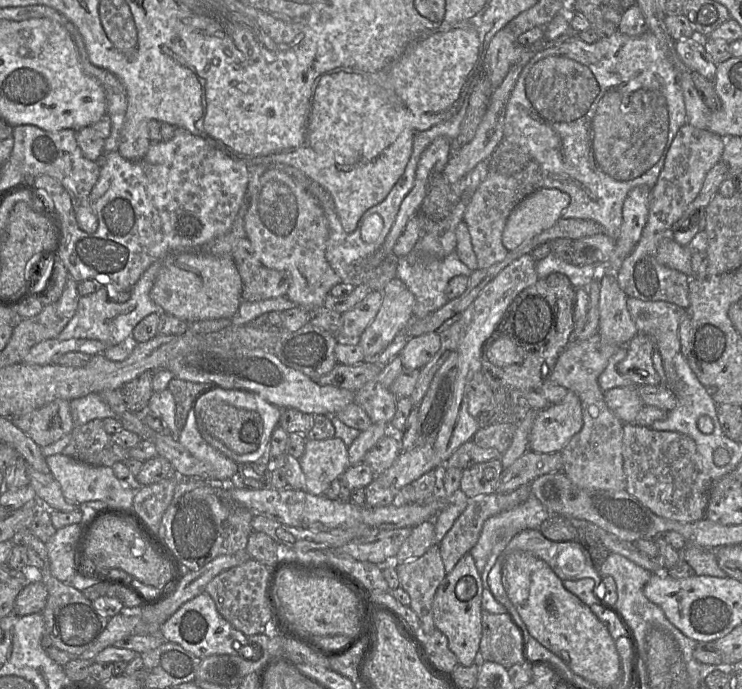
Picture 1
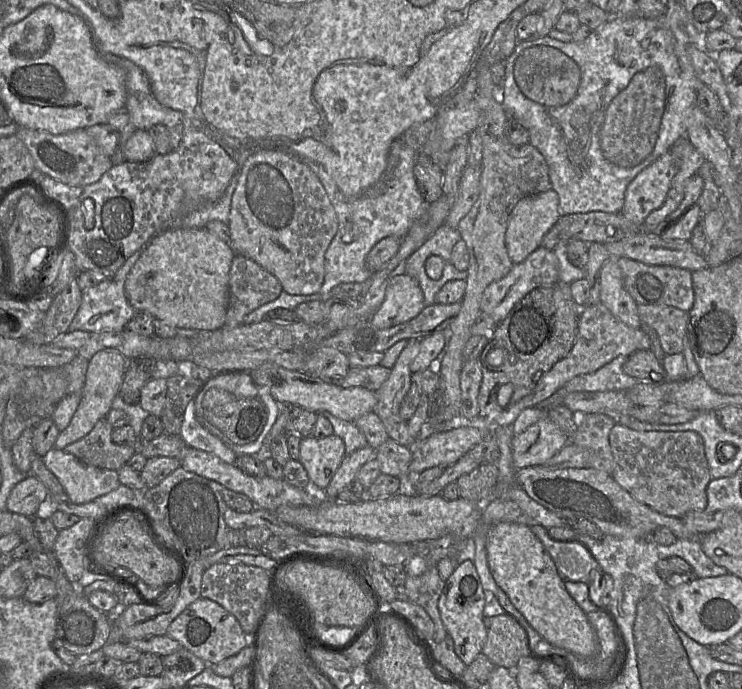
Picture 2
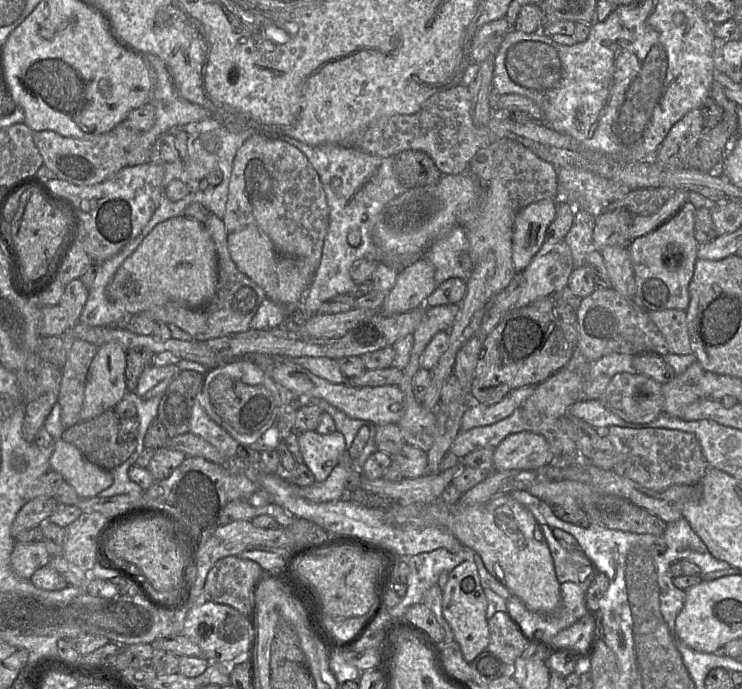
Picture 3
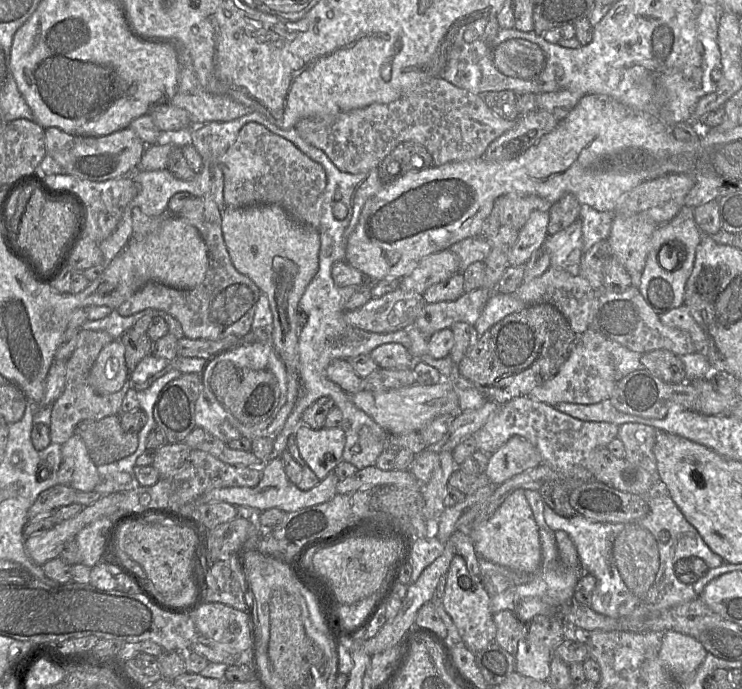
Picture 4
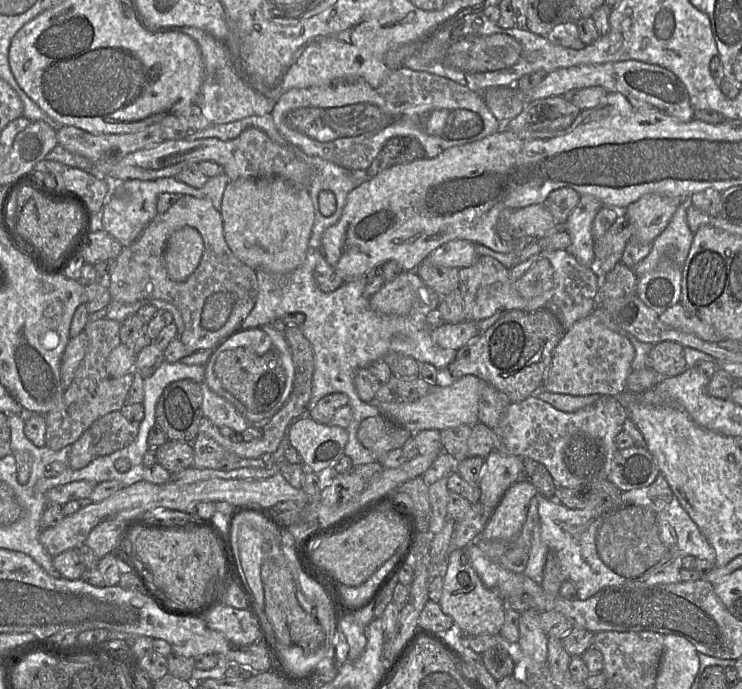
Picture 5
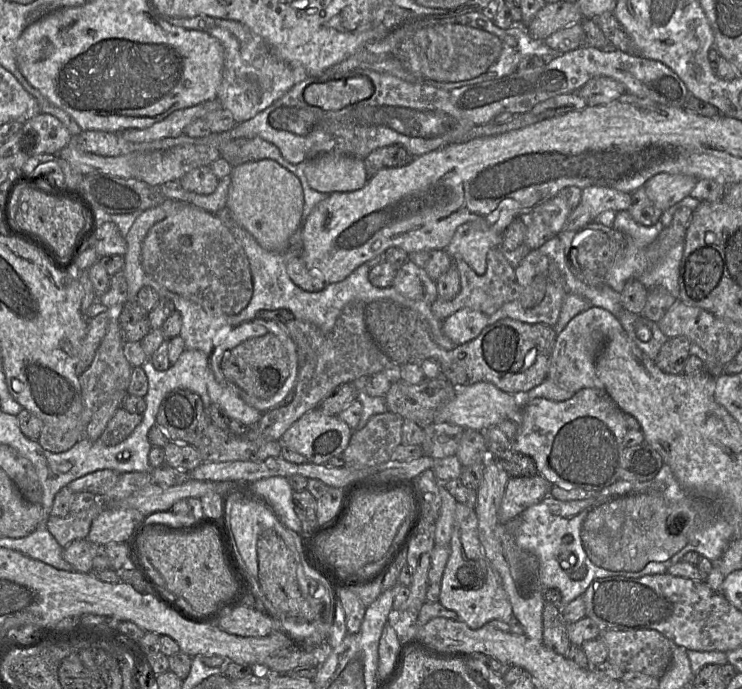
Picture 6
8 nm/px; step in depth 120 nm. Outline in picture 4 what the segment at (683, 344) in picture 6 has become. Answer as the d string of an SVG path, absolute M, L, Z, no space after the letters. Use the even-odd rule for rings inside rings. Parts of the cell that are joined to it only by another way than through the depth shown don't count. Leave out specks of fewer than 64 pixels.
M659 349L642 354L640 361L647 370L668 383L686 382L686 372L680 357Z

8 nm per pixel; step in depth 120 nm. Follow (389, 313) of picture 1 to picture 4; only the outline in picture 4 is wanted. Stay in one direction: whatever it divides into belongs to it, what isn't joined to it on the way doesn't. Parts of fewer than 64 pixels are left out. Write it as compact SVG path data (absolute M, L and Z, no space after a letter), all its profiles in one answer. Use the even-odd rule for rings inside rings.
M450 250L433 253L411 268L401 279L398 288L424 294L432 285L440 283L459 272L459 259Z

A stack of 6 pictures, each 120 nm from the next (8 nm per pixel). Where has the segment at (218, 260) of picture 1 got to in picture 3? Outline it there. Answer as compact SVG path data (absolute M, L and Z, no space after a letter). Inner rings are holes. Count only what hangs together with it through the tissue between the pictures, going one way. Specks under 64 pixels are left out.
M177 216L157 224L144 238L116 271L106 296L129 316L169 302L199 309L214 297L217 283L217 253L211 236L198 221Z

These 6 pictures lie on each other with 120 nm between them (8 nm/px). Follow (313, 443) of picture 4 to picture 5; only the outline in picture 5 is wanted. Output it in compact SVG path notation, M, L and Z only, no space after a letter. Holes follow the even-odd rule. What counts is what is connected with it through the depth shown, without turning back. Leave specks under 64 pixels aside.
M303 414L289 426L288 440L307 466L306 473L321 473L333 469L344 455L348 432L339 426L318 423Z

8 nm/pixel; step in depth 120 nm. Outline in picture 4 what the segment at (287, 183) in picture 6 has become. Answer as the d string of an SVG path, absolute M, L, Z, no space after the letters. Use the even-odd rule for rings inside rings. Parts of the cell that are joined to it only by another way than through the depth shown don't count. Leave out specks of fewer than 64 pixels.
M254 205L244 208L225 207L222 211L224 241L234 267L248 276L267 295L273 316L271 345L290 371L297 371L299 365L299 328L297 320L298 303L307 286L319 270L319 231L311 226L294 221L286 211L277 205Z

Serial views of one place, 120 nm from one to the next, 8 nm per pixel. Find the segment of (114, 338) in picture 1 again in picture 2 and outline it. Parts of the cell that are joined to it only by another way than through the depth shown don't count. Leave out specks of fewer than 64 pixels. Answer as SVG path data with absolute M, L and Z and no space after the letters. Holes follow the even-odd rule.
M138 250L130 256L120 267L116 274L110 279L105 279L101 283L82 292L82 302L80 308L71 322L68 332L119 332L135 315L136 310L129 303L125 295L125 281L135 262L140 257L143 250Z

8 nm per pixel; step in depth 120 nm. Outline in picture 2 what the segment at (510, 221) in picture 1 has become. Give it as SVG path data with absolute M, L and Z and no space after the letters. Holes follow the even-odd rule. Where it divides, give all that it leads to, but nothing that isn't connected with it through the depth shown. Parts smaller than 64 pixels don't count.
M550 189L521 199L508 219L505 243L513 264L523 262L560 218L558 194Z

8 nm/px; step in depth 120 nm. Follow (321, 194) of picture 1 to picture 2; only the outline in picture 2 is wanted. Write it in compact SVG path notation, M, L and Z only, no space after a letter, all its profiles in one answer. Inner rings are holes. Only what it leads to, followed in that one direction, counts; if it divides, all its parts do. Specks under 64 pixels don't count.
M402 138L393 141L387 159L387 166L379 180L361 195L356 198L346 198L339 190L337 184L325 168L303 156L298 156L298 160L306 164L311 172L318 179L319 183L326 192L328 199L337 215L338 227L324 254L324 281L319 291L320 296L328 296L330 291L341 283L363 283L373 273L367 268L365 260L370 250L382 239L387 237L403 238L410 227L427 210L427 203L420 193L413 173L414 165L418 154L413 148L408 146Z

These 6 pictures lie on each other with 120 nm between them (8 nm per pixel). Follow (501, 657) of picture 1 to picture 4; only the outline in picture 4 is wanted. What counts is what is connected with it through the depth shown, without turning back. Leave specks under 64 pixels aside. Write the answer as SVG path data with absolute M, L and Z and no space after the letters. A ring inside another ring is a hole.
M510 610L494 613L493 621L496 625L495 642L514 655L518 642L527 635L527 624L520 621Z

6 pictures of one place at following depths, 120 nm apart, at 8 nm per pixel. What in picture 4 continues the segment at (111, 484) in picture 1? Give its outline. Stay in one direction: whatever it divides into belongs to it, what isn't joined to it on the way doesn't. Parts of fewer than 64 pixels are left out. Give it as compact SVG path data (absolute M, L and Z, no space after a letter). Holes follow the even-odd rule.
M74 434L61 445L62 461L73 469L70 485L77 491L91 492L101 481L97 466L89 457L82 438Z

